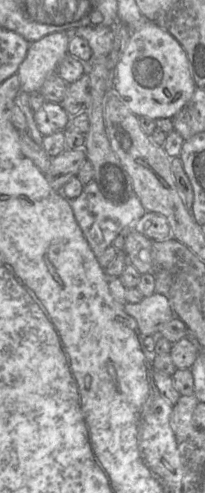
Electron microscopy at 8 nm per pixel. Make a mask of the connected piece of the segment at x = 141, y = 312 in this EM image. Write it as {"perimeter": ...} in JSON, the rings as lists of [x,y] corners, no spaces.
{"perimeter":[[[157,292],[139,303],[125,303],[123,310],[135,319],[142,336],[159,336],[164,324],[175,316],[167,295]]]}

